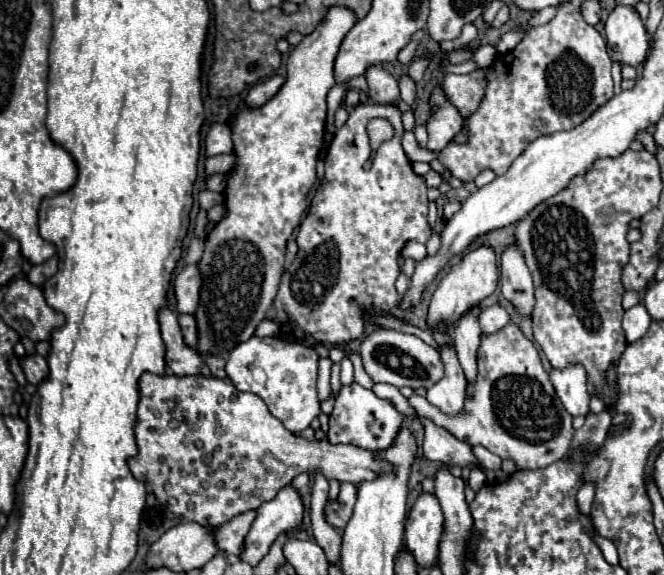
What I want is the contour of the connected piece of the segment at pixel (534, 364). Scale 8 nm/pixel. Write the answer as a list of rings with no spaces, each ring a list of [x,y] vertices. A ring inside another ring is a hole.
[[[508,324],[498,334],[482,336],[482,346],[478,352],[478,378],[472,386],[468,386],[468,398],[464,404],[464,410],[458,416],[448,418],[446,414],[440,414],[436,406],[432,406],[428,400],[424,400],[418,394],[412,394],[408,398],[410,406],[416,410],[418,416],[430,418],[436,426],[446,428],[450,434],[460,438],[462,442],[468,442],[470,446],[484,446],[502,460],[514,460],[516,470],[538,470],[546,468],[568,452],[568,442],[572,440],[574,428],[572,428],[572,416],[564,410],[562,402],[558,400],[554,386],[548,378],[548,372],[544,370],[538,350],[534,344],[520,332],[518,326]]]

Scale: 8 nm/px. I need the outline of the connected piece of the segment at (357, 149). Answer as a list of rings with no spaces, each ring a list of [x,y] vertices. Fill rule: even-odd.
[[[358,104],[356,108],[350,110],[350,116],[348,116],[346,124],[334,134],[334,140],[332,140],[332,144],[330,144],[328,154],[326,154],[326,160],[324,160],[326,174],[324,174],[324,178],[322,178],[322,182],[320,182],[320,186],[318,186],[318,190],[316,190],[316,194],[314,194],[314,198],[312,198],[310,210],[308,210],[306,218],[302,220],[300,230],[298,230],[298,236],[296,236],[298,254],[296,254],[294,262],[284,270],[282,282],[280,282],[276,300],[274,300],[274,316],[272,316],[272,320],[278,322],[278,324],[288,324],[292,336],[296,336],[296,338],[300,338],[300,340],[304,340],[304,338],[314,338],[316,342],[320,342],[320,344],[324,344],[324,346],[338,346],[338,348],[340,348],[340,346],[346,346],[346,344],[352,342],[352,340],[362,338],[364,328],[366,328],[366,324],[368,324],[366,314],[362,314],[364,308],[374,306],[374,308],[378,308],[378,312],[388,312],[388,310],[392,310],[392,308],[396,306],[396,302],[398,302],[400,296],[398,296],[398,292],[396,292],[394,282],[396,282],[396,278],[398,278],[398,274],[400,274],[400,272],[398,272],[398,256],[400,256],[400,250],[404,248],[404,244],[406,244],[408,240],[416,240],[416,242],[426,244],[426,240],[428,240],[430,234],[432,234],[432,228],[428,226],[428,220],[426,220],[426,216],[428,216],[426,184],[424,184],[424,180],[422,180],[420,176],[414,174],[412,164],[410,164],[410,160],[406,158],[406,154],[404,154],[404,150],[402,150],[402,146],[400,146],[402,134],[404,134],[404,128],[402,128],[402,120],[400,120],[400,110],[394,108],[394,106],[386,106],[386,104],[384,104],[384,106],[382,106],[382,104],[380,104],[380,106],[378,106],[378,104]],[[372,118],[386,118],[386,120],[392,124],[392,128],[394,128],[394,136],[392,136],[390,140],[382,142],[376,150],[372,150],[370,138],[368,138],[368,132],[366,132],[366,126],[368,126],[368,122],[370,122]]]

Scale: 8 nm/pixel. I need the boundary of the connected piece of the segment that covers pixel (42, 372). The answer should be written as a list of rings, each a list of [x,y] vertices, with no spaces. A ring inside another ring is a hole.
[[[34,354],[34,356],[26,356],[22,360],[22,370],[26,374],[26,380],[30,384],[40,384],[48,378],[48,362],[46,358],[42,358],[40,354]]]

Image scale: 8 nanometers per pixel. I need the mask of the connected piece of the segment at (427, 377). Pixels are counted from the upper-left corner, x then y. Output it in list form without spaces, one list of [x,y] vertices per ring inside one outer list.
[[[378,330],[364,338],[360,346],[360,356],[366,372],[374,382],[386,382],[396,388],[430,388],[444,376],[444,364],[438,350],[424,344],[418,336],[398,332],[398,330]]]

